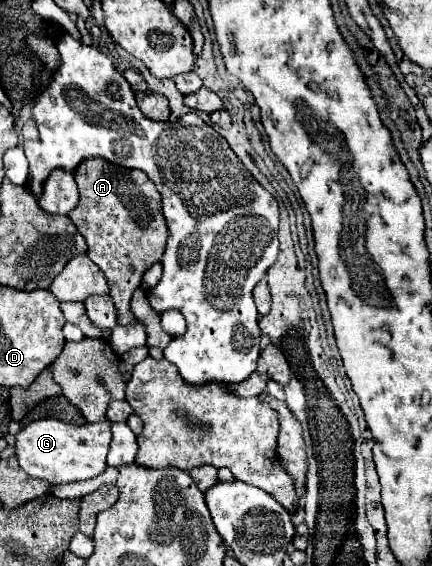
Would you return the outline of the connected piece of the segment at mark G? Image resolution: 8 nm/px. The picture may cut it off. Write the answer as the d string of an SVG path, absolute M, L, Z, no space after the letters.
M40 419L16 435L16 459L30 477L44 479L50 485L68 485L104 473L110 437L112 433L106 421L70 425L56 419Z

